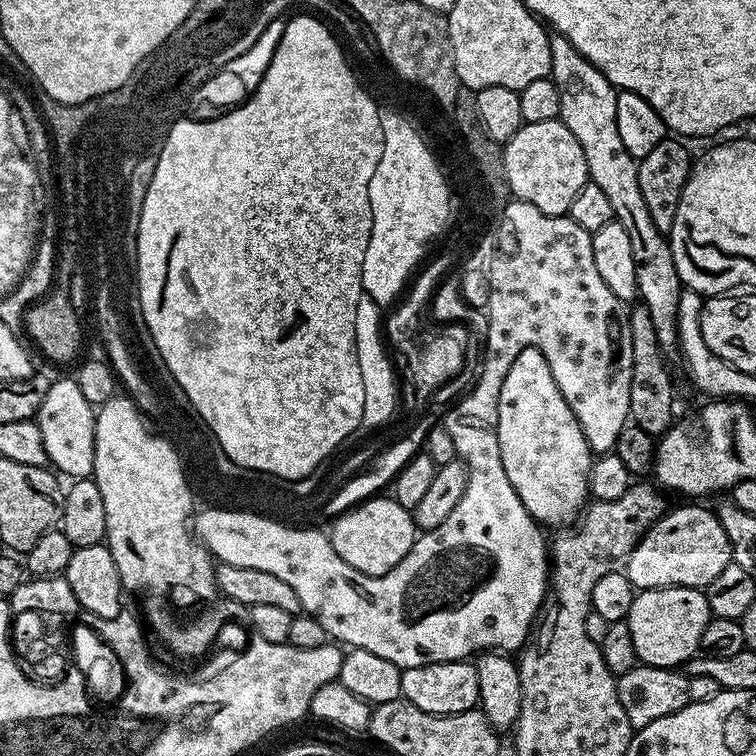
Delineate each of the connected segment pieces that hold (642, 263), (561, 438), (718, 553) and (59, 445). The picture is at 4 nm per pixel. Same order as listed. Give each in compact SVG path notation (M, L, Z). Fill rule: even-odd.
M559 34L550 39L550 79L558 86L560 99L559 120L578 138L582 154L586 154L588 179L597 184L610 198L614 214L626 234L630 234L630 247L634 249L636 263L636 291L643 308L654 322L654 332L665 353L672 354L678 348L678 302L682 285L678 278L678 266L674 266L674 254L669 237L654 226L646 198L642 198L642 186L638 186L638 161L622 146L618 138L617 89L569 40Z
M527 348L514 358L498 397L496 432L506 478L510 478L532 519L544 526L568 526L581 515L590 496L588 475L594 459L593 445L584 436L573 405L560 393L556 380L557 373L550 370L542 353Z
M710 507L708 508L676 508L664 513L664 516L658 521L654 527L646 533L643 538L638 542L638 546L630 554L628 563L626 565L626 575L628 581L632 583L633 589L643 590L646 588L699 588L701 590L707 589L710 582L714 582L714 578L718 578L718 574L722 574L722 570L726 570L726 566L733 563L732 547L728 541L728 535L724 527L720 525L720 520L716 517L715 511Z
M75 379L56 380L42 392L38 409L38 423L42 432L49 461L57 473L65 472L68 478L88 478L94 466L94 442L96 441L96 412L94 405L82 398Z

